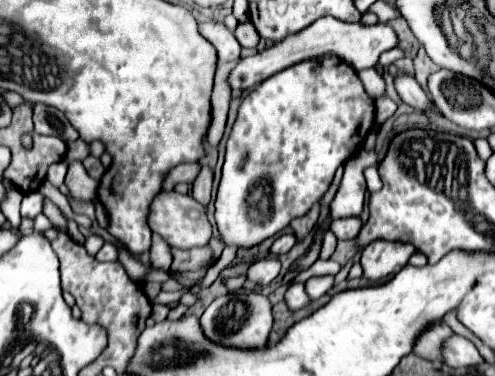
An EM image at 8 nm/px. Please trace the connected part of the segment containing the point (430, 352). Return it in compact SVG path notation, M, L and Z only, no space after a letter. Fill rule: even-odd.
M441 322L439 324L433 324L429 328L429 332L425 332L417 340L413 352L417 356L423 356L425 360L441 360L441 356L437 354L437 350L441 348L443 340L447 340L447 336L451 336L451 334L453 334L453 330L447 324L441 324Z

